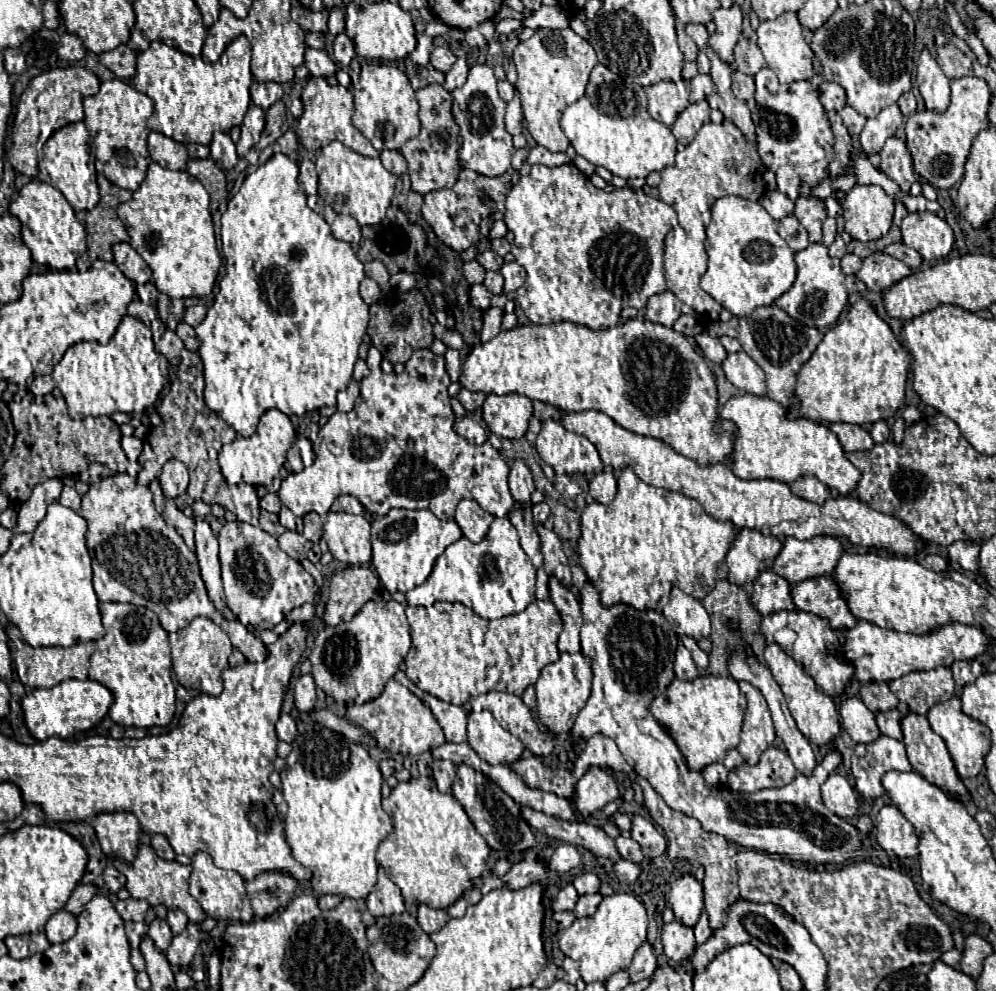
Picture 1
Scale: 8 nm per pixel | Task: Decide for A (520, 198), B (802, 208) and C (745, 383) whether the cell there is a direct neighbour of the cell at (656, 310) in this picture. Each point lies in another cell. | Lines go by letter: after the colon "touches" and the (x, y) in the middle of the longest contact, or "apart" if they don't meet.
A: touches (651, 296)
B: apart
C: apart

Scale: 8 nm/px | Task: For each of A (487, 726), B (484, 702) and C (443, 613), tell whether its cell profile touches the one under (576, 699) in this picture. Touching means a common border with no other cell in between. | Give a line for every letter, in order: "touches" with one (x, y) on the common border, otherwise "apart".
A: apart
B: touches (542, 724)
C: touches (544, 666)

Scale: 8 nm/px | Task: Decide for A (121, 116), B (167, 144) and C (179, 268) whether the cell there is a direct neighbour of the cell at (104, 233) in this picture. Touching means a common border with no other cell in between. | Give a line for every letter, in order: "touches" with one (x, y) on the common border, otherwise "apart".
A: touches (113, 183)
B: apart
C: touches (119, 217)

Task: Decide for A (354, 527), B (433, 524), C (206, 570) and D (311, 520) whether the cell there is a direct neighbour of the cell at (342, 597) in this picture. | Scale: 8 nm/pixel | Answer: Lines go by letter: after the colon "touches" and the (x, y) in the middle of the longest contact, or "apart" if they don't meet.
A: touches (355, 565)
B: touches (379, 579)
C: apart
D: apart

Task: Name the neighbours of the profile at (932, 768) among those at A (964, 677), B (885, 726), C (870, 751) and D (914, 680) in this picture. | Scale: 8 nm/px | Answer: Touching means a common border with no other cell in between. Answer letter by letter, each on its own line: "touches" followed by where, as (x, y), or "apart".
A: apart
B: touches (900, 725)
C: touches (907, 755)
D: touches (915, 713)

